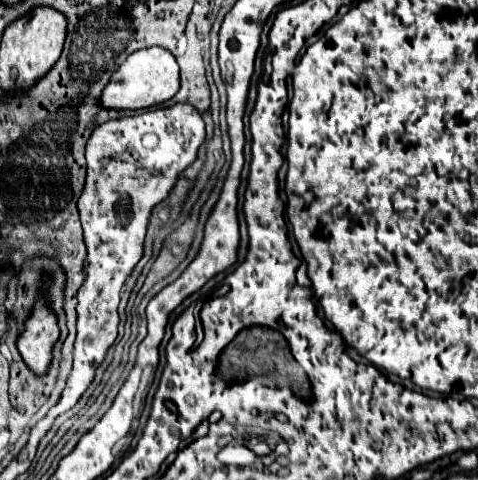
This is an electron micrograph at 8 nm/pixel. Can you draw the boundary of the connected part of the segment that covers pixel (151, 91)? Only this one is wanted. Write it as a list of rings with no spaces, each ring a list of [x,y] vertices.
[[[148,47],[144,51],[132,53],[110,77],[104,93],[100,95],[100,105],[104,109],[148,109],[172,99],[180,89],[178,63],[174,55],[162,47]]]

